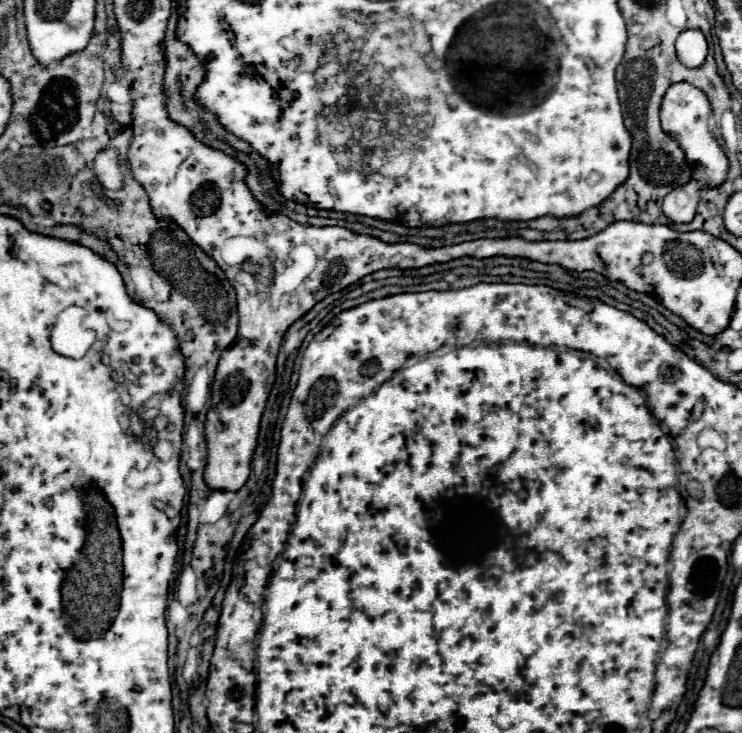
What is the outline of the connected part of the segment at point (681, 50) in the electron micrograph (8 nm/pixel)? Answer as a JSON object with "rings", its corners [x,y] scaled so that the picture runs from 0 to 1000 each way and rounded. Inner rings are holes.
{"rings":[[[919,42],[911,53],[911,75],[919,83],[919,89],[935,94],[951,83],[954,75],[954,59],[946,48],[946,42]]]}

